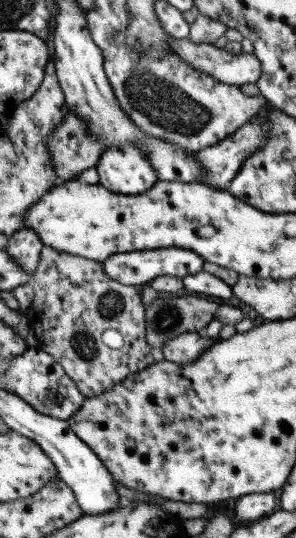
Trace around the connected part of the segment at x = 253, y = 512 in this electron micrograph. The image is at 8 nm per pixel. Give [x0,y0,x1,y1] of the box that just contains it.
[231,491,277,522]

